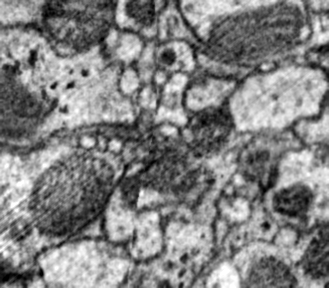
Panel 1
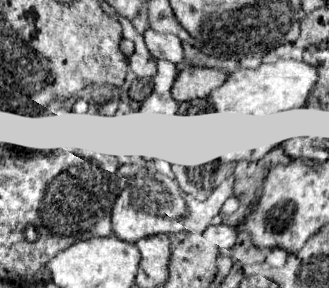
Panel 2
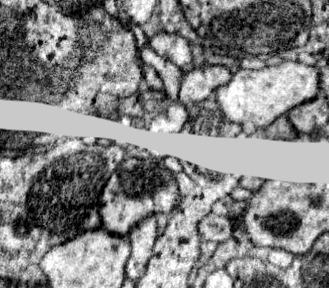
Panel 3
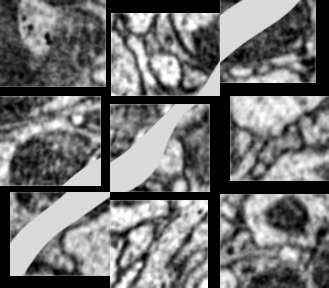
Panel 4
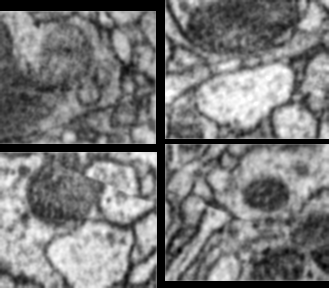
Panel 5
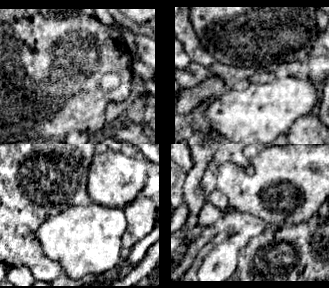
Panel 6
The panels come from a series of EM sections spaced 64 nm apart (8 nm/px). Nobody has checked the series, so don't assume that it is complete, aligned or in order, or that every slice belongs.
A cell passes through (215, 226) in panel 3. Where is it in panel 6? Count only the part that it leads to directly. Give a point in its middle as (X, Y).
(208, 216)

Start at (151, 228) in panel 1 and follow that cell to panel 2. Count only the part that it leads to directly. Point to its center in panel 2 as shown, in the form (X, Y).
(154, 251)

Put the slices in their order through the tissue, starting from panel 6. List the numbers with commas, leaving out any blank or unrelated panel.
6, 5, 4, 3, 2, 1

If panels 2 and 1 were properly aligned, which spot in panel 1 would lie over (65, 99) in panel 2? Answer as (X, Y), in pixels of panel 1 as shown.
(73, 133)

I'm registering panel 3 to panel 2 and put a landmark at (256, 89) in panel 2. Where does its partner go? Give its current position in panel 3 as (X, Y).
(267, 90)

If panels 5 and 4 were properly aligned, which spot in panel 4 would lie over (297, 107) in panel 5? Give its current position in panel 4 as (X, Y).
(323, 110)

